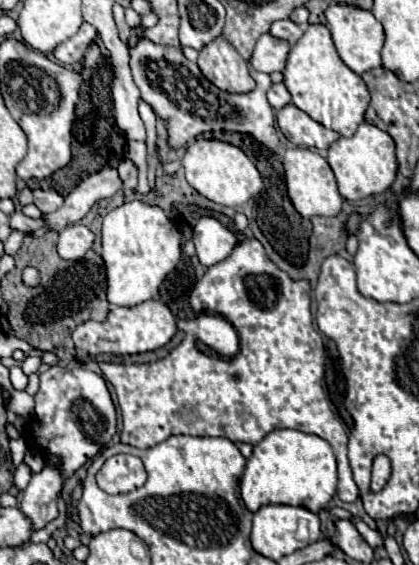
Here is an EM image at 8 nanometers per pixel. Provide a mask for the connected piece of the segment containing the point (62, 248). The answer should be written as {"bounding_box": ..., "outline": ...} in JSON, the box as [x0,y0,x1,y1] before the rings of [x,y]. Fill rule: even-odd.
{"bounding_box":[57,224,93,260],"outline":[[[71,224],[63,232],[59,232],[57,250],[65,260],[79,260],[93,246],[93,232],[83,224]]]}

